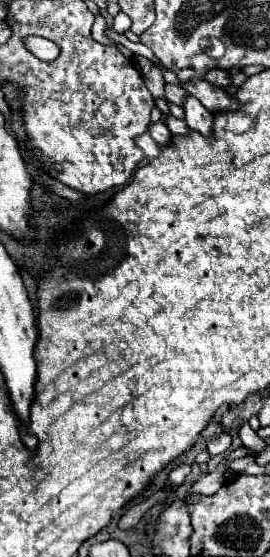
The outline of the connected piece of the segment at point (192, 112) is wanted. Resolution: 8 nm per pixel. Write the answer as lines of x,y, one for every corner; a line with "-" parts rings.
187,95
187,97
185,97
185,103
183,103
183,111
185,111
187,127
199,131
201,135
209,135
209,133
211,133
213,113
207,111
207,109
199,103
199,99
195,99
193,95

